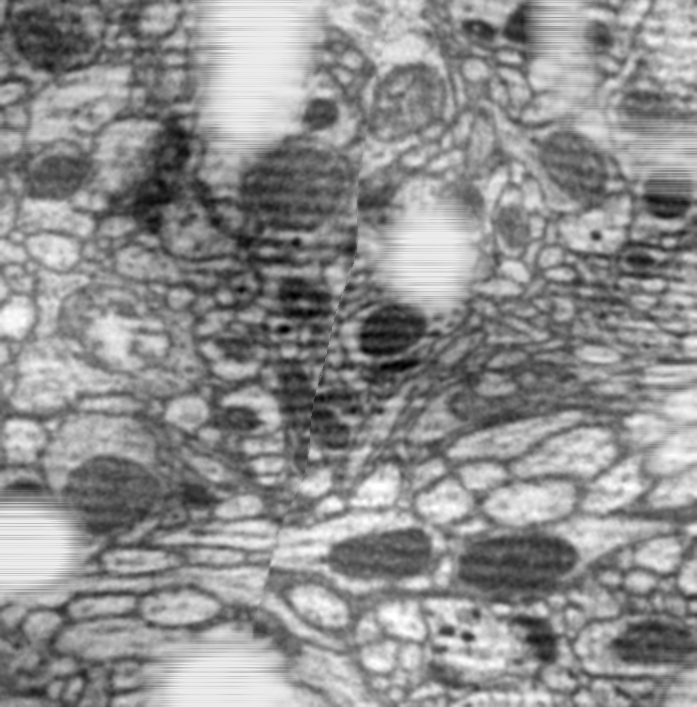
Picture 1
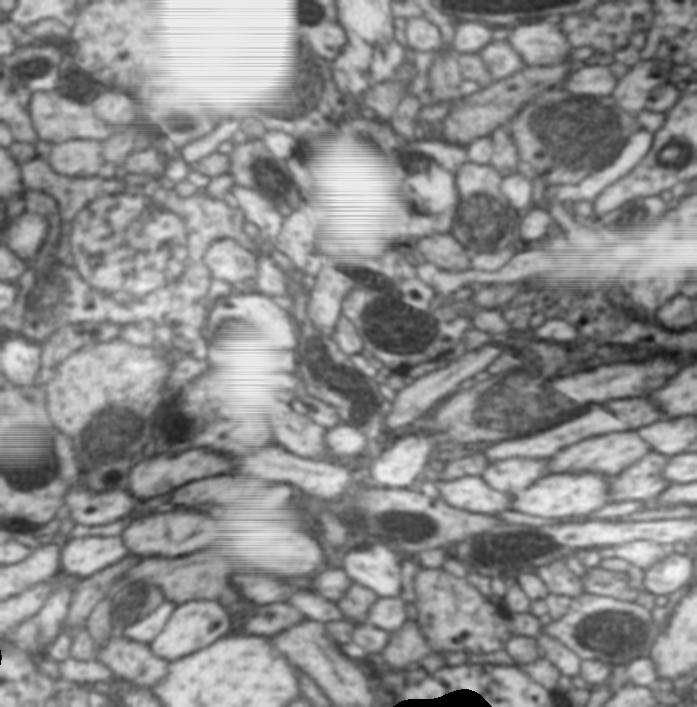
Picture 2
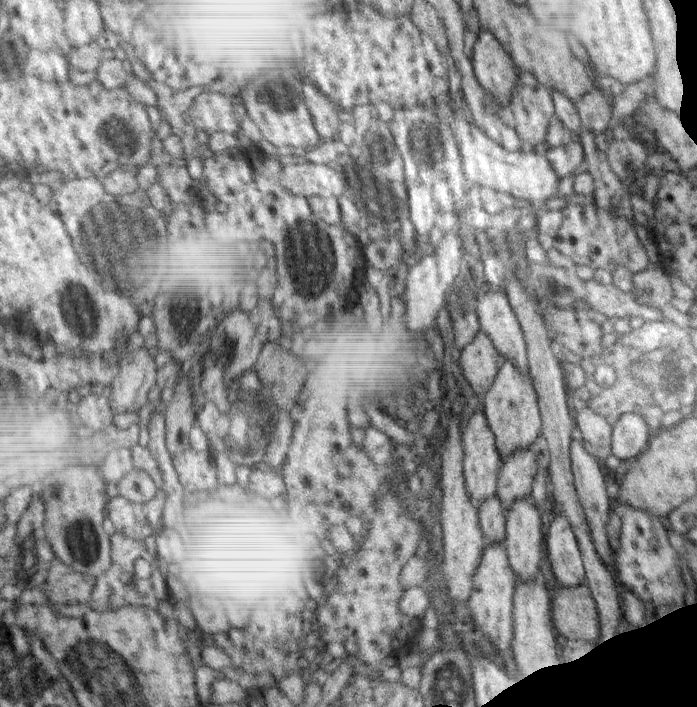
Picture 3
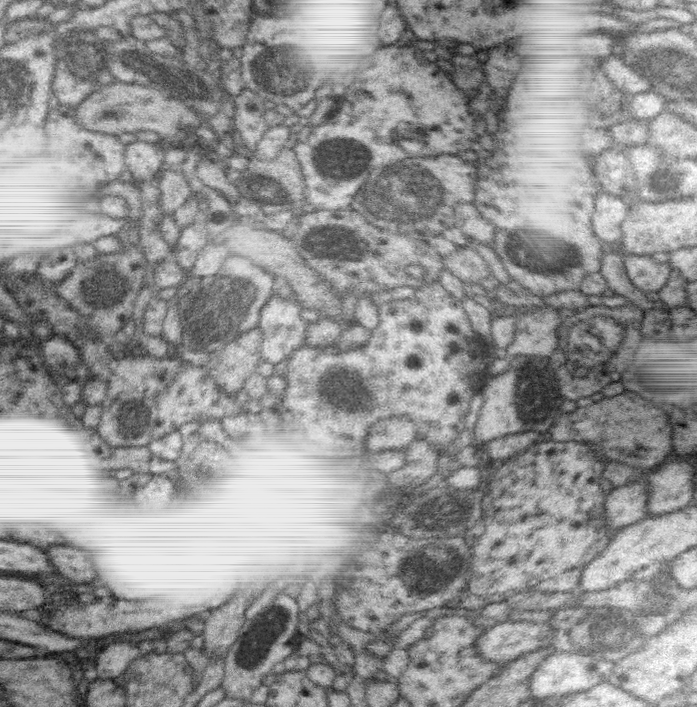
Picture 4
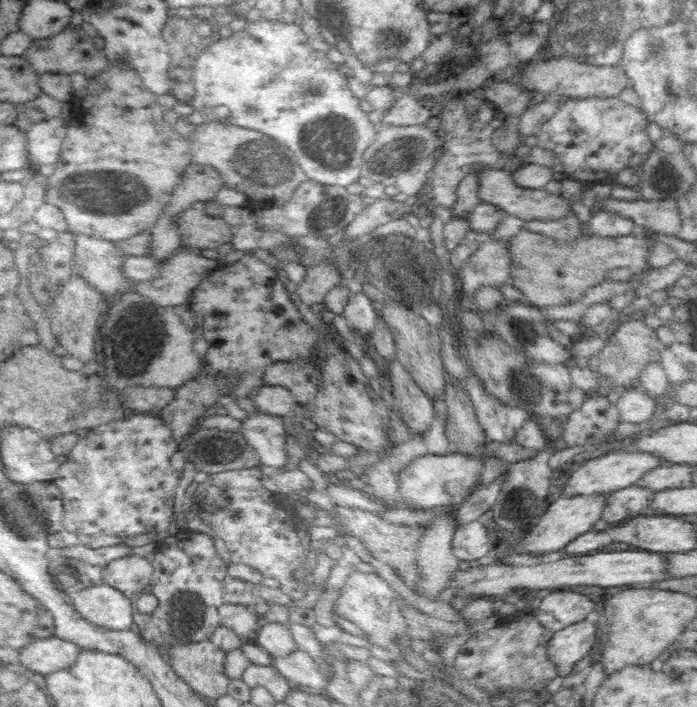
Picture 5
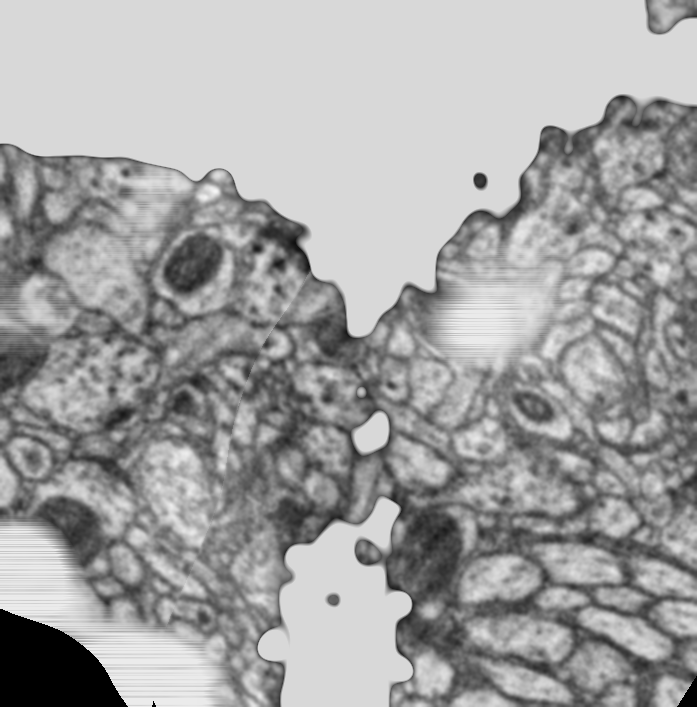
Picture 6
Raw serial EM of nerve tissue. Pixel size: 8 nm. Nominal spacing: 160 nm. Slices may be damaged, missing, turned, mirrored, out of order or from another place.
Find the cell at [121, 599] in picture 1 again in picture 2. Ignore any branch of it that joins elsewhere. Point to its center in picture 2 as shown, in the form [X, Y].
[84, 557]

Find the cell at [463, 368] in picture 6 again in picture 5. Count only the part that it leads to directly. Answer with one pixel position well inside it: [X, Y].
[464, 433]

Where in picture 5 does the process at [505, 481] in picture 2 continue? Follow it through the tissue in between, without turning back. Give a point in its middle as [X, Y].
[470, 542]

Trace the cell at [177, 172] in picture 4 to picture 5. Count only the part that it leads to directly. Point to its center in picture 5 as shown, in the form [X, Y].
[496, 190]

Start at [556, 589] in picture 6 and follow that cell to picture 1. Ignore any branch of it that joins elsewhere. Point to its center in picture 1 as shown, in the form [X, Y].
[625, 484]

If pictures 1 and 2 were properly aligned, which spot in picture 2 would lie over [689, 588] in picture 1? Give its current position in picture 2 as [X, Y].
[665, 579]

